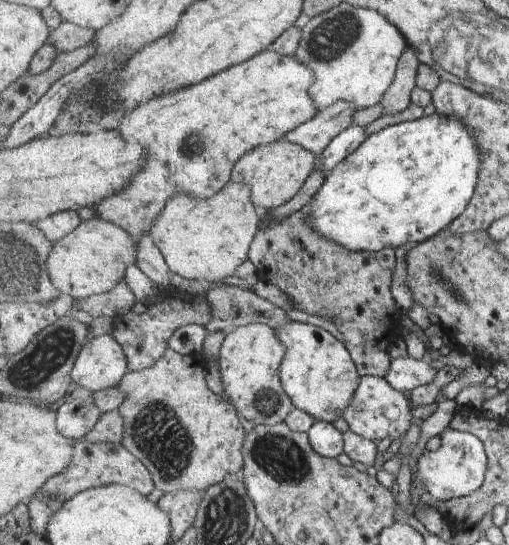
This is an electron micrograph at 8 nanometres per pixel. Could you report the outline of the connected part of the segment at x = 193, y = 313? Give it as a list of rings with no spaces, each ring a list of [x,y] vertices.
[[[169,297],[159,303],[151,304],[147,310],[137,314],[127,312],[121,315],[115,327],[115,337],[125,350],[128,357],[129,369],[131,372],[138,372],[151,365],[155,365],[168,351],[173,334],[181,327],[189,324],[203,324],[206,326],[213,321],[214,311],[208,298],[201,299],[203,303],[195,305],[193,301],[179,299],[179,297]]]

